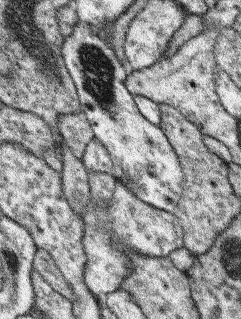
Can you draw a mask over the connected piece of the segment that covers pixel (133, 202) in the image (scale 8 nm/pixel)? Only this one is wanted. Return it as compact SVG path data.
M120 186L106 207L90 201L83 217L86 228L82 242L88 257L84 276L87 287L95 296L117 291L123 279L131 273L130 257L122 251L123 246L154 258L167 257L186 245L186 231L178 217L173 212L145 203L127 186Z

